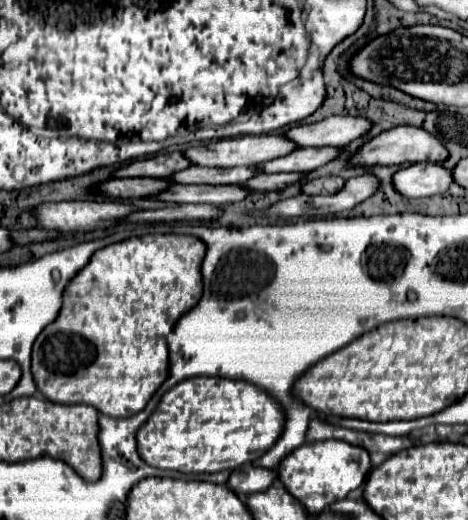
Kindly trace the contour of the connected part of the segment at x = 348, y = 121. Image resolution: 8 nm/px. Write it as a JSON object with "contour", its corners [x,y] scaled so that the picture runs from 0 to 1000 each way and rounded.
{"contour":[[[707,223],[673,238],[626,242],[609,254],[639,285],[656,281],[733,281],[784,254],[784,231],[754,223]]]}

